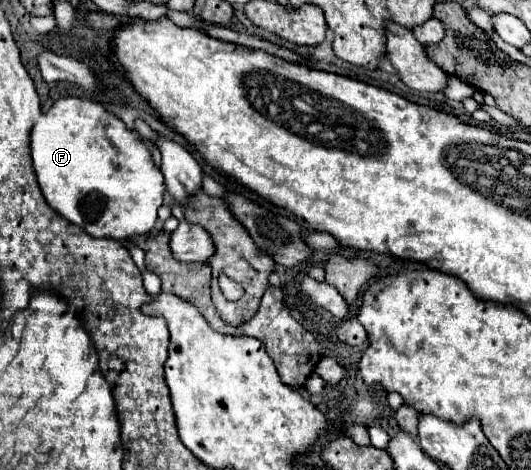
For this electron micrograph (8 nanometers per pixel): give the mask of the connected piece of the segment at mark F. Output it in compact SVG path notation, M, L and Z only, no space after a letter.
M79 97L55 101L51 109L33 125L31 157L41 193L49 207L69 223L83 227L83 231L89 235L129 239L133 235L147 235L153 229L157 221L157 209L163 205L163 175L153 165L145 143L137 139L121 119L103 109L101 103Z

